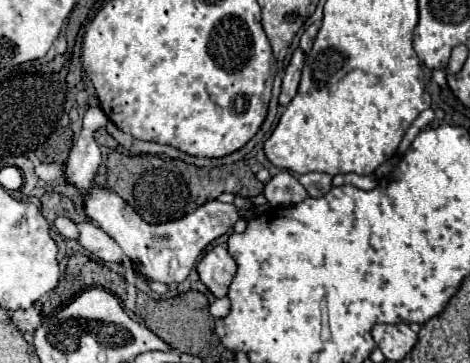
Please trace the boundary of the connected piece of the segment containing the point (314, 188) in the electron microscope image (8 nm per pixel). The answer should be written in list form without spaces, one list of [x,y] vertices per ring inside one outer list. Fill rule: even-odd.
[[[304,173],[298,177],[298,181],[306,187],[310,197],[320,197],[332,189],[332,177],[326,173]]]

